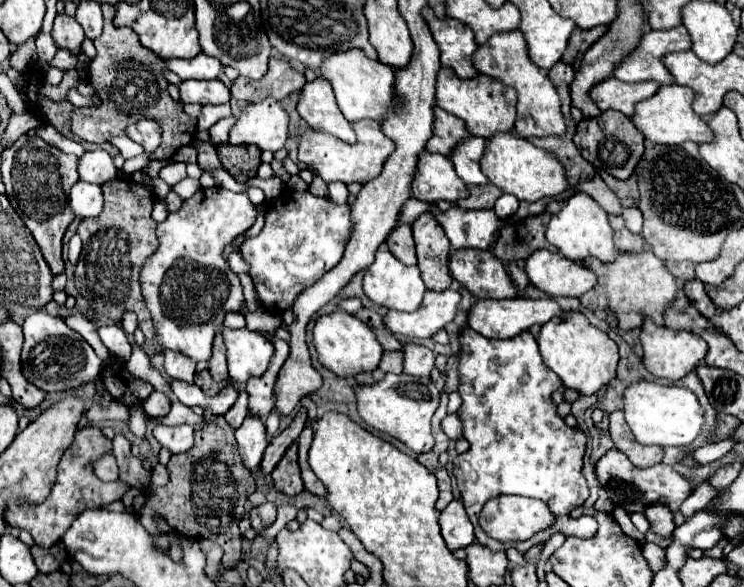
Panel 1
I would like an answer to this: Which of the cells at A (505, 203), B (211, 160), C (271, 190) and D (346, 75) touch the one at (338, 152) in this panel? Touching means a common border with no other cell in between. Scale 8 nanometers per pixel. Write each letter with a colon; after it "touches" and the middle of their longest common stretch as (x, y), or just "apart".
A: apart
B: apart
C: apart
D: touches (367, 118)

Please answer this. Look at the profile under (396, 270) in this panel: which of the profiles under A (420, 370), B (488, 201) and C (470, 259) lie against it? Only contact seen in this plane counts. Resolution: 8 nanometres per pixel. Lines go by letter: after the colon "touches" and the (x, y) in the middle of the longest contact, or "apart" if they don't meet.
A: apart
B: apart
C: apart

